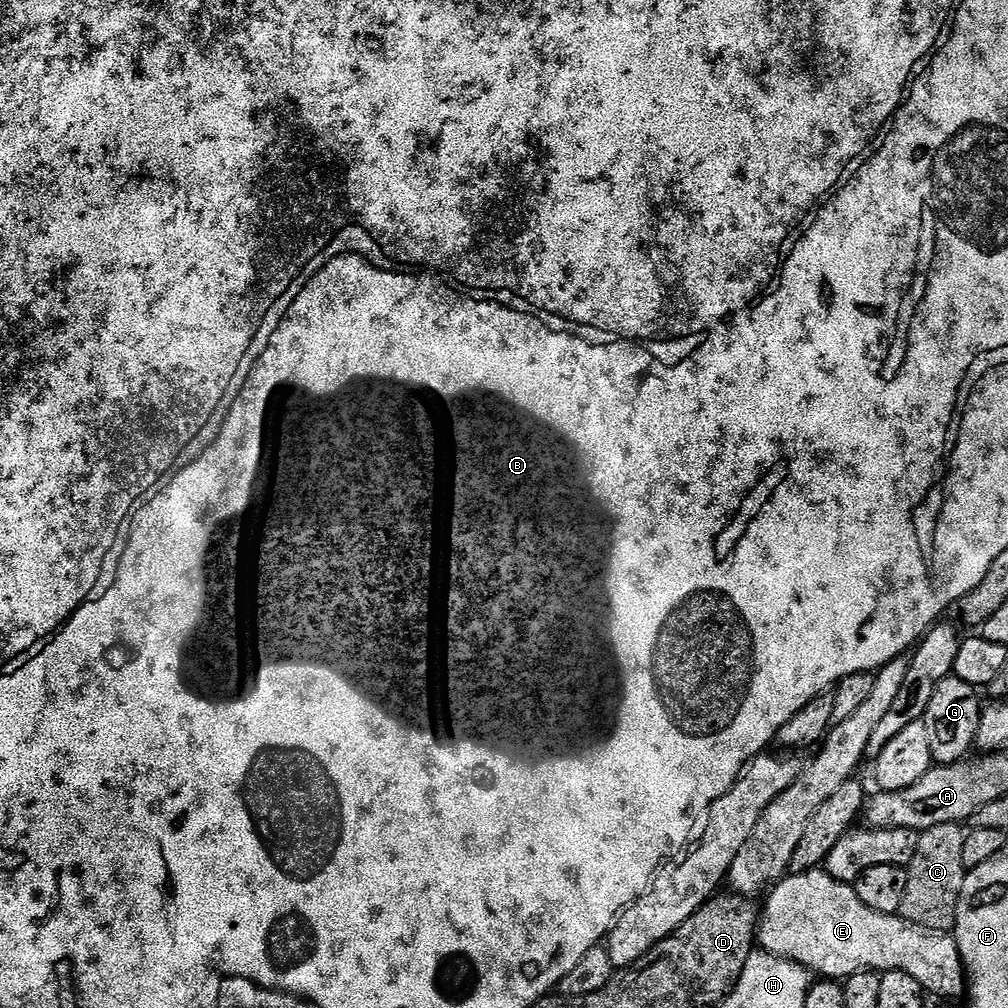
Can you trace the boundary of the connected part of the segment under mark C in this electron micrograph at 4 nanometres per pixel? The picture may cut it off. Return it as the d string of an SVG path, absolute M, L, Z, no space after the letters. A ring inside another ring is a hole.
M943 824L920 832L918 854L906 866L906 898L902 898L899 915L911 924L935 932L951 933L956 926L956 907L962 894L966 869L962 862L962 846L966 846L966 832L959 824Z

